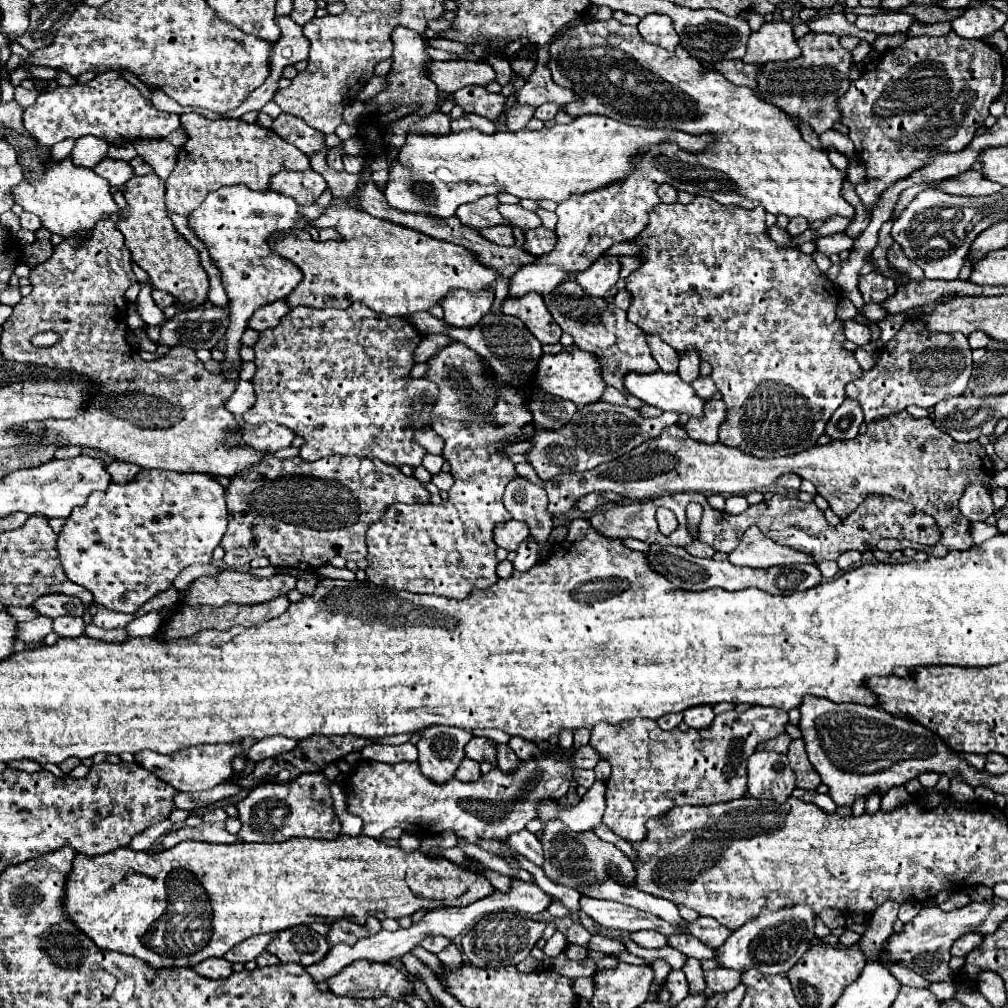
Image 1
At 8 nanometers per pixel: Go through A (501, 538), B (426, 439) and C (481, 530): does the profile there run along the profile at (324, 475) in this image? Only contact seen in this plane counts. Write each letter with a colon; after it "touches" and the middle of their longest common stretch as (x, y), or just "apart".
A: apart
B: apart
C: touches (380, 517)

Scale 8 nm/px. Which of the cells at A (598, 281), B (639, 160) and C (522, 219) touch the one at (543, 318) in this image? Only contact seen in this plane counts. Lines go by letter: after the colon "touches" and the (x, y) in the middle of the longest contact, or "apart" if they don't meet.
A: apart
B: touches (525, 294)
C: apart

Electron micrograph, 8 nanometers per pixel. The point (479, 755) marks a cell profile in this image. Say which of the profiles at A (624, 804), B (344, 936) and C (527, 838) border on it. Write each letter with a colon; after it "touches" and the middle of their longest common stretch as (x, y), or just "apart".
A: apart
B: apart
C: apart

